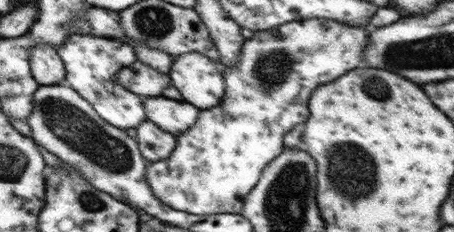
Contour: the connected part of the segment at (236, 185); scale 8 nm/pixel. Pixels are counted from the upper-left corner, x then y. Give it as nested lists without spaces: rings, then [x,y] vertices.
[[[299,19],[299,21],[291,21],[291,23],[286,23],[273,29],[254,32],[253,37],[245,39],[243,45],[241,45],[241,57],[239,57],[239,61],[235,65],[229,65],[229,67],[220,66],[221,75],[224,77],[225,82],[225,93],[220,105],[211,109],[200,110],[197,121],[188,131],[177,135],[175,149],[173,149],[167,159],[147,161],[147,180],[151,183],[156,196],[165,202],[165,204],[173,207],[173,209],[181,209],[181,211],[187,211],[187,213],[193,213],[193,215],[213,215],[217,213],[241,214],[246,201],[245,197],[248,197],[249,192],[256,186],[263,168],[267,167],[269,162],[273,161],[283,151],[285,134],[309,117],[307,99],[309,99],[311,91],[315,87],[319,87],[321,83],[325,83],[325,81],[329,83],[329,81],[337,79],[337,77],[341,77],[343,73],[359,67],[365,61],[365,49],[367,47],[369,47],[369,31],[367,29],[349,27],[349,25],[337,23],[333,19],[307,19],[307,21]]]

